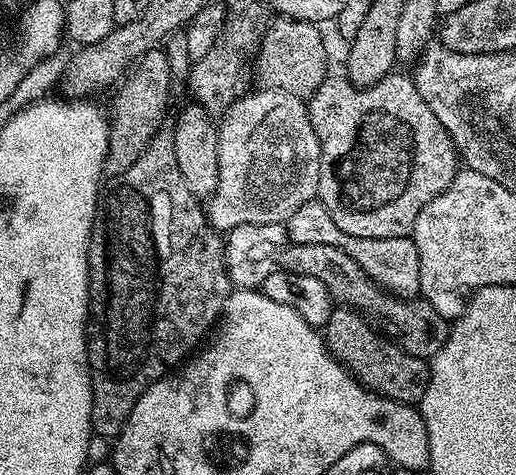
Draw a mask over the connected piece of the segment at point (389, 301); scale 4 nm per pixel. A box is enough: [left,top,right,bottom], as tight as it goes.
[279,243,450,359]

